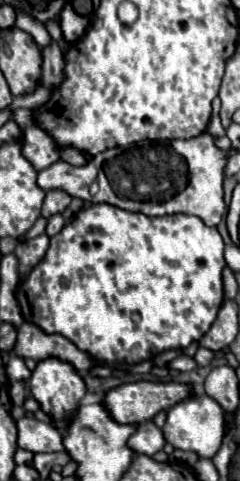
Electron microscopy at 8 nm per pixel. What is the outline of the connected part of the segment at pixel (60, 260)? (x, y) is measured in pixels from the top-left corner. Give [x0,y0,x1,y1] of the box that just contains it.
[16,204,224,366]

